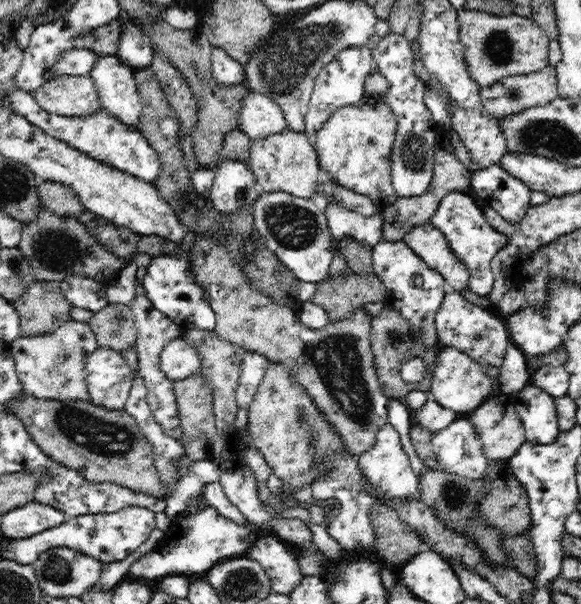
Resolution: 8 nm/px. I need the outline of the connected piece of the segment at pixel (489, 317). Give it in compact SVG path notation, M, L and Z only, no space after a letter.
M446 291L435 315L439 342L443 347L456 348L478 362L490 378L497 377L508 346L512 345L504 317L494 308L482 308L469 302L460 292Z

